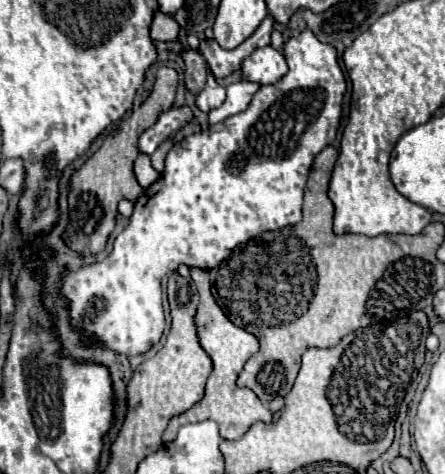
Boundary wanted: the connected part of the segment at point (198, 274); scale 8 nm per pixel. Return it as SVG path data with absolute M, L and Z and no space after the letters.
M192 268L190 276L198 288L200 294L200 304L198 304L198 312L196 312L196 324L198 324L198 334L200 334L200 344L204 346L204 350L208 352L208 356L214 362L214 370L208 378L206 384L206 396L194 404L188 412L174 416L162 436L164 442L172 442L176 438L176 432L182 424L190 424L190 422L202 422L202 420L214 420L220 426L220 436L226 440L238 440L244 436L244 432L254 424L254 422L270 422L272 420L272 412L260 402L260 398L250 390L250 388L242 388L236 384L238 374L242 372L242 366L246 364L246 360L258 350L258 340L234 326L226 314L222 312L222 308L216 304L212 290L210 290L210 278L206 270L200 268Z

